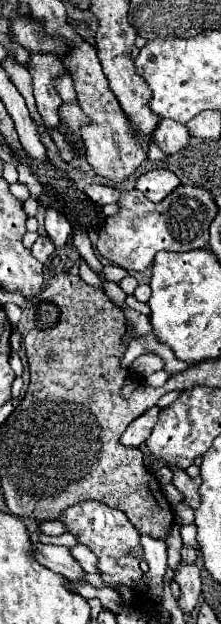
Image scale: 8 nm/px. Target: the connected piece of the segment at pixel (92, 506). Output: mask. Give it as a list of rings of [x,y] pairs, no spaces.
[[[88,501],[88,503],[78,503],[74,507],[68,507],[62,511],[60,521],[64,523],[66,531],[72,533],[78,543],[90,547],[96,557],[98,557],[98,575],[102,577],[104,585],[118,591],[120,587],[128,587],[130,591],[134,589],[134,583],[142,579],[142,569],[140,569],[140,559],[132,557],[130,551],[134,547],[140,547],[140,533],[130,525],[126,515],[118,509],[112,509],[108,505]]]

